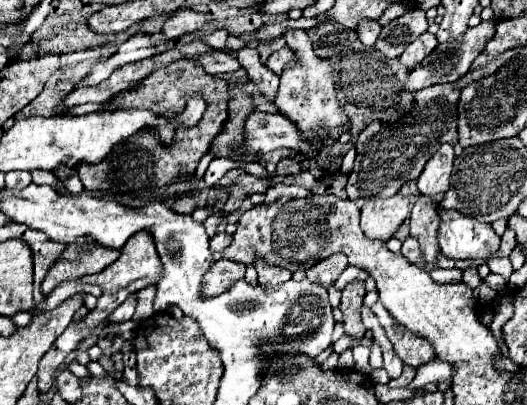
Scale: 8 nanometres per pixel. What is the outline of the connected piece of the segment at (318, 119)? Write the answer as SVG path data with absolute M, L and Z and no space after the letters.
M286 30L284 38L288 42L288 46L298 54L298 62L290 64L282 76L280 76L280 88L276 94L276 106L278 110L290 118L292 122L298 124L298 128L306 134L306 138L316 146L316 148L328 148L334 146L340 138L340 134L344 134L350 124L348 124L348 116L344 114L344 110L340 108L338 100L336 100L336 88L334 88L334 80L332 80L332 68L328 66L326 60L320 60L314 50L312 50L312 42L306 36L306 32L302 30Z

